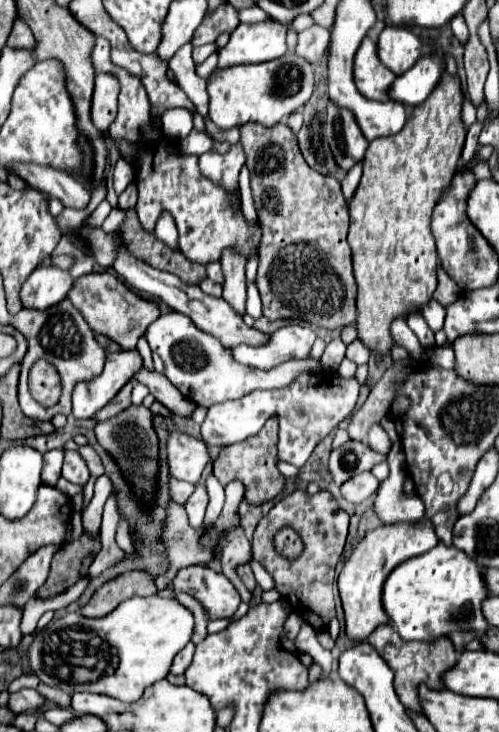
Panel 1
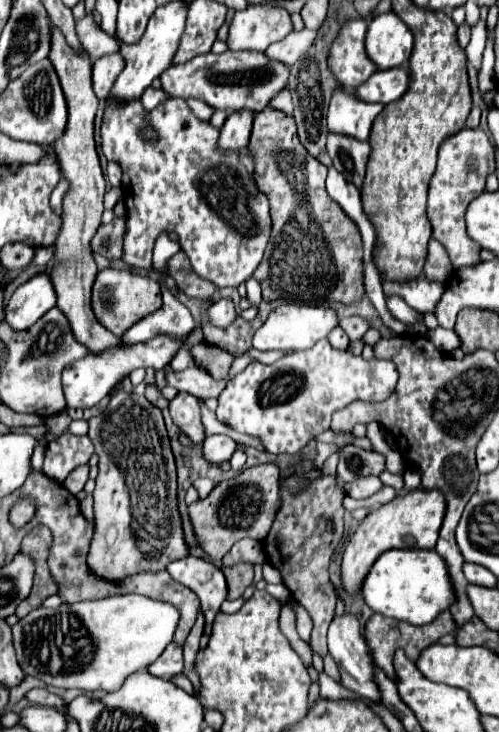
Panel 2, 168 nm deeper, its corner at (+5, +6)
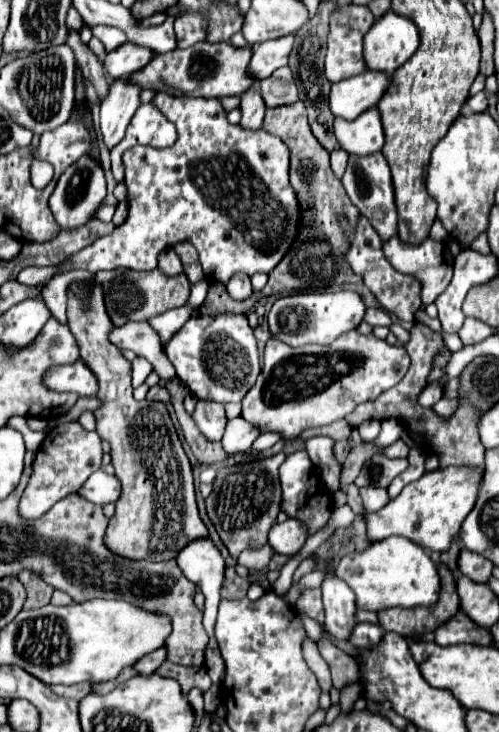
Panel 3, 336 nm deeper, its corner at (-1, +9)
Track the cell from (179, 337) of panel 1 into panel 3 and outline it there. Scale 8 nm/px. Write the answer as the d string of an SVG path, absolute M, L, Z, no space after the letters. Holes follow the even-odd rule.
M127 322L123 326L115 326L109 340L117 348L133 350L137 356L151 354L153 362L159 358L159 336L155 336L155 330L151 330L147 322Z

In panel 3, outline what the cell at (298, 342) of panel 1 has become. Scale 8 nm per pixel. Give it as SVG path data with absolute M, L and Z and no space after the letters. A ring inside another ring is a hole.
M341 290L333 294L293 294L277 298L267 314L267 320L271 334L285 344L331 344L337 336L355 330L361 324L365 310L367 306L363 296L351 290Z

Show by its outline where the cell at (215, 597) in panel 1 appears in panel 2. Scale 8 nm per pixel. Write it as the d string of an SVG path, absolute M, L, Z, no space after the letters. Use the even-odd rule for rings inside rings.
M185 557L179 561L169 563L167 567L169 575L189 587L201 601L201 609L205 615L205 631L201 637L201 647L205 647L209 635L211 635L211 625L213 619L221 607L221 603L227 599L227 583L223 571L213 565L211 561L199 559L199 557Z

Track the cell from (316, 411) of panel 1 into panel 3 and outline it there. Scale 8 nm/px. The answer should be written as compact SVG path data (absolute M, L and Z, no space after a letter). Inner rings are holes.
M351 330L333 344L305 344L299 348L271 338L265 346L265 368L243 400L243 418L259 424L263 432L275 430L289 440L307 428L345 418L359 404L371 402L387 388L399 384L407 370L409 354L405 348L391 346L375 334L363 336Z

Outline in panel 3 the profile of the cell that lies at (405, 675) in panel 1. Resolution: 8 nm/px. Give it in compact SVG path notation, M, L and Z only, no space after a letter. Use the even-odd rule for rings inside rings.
M437 562L441 576L439 600L433 606L421 608L387 608L379 612L381 628L397 632L401 636L413 636L421 632L433 632L437 624L447 622L459 610L459 596L455 590L455 574L441 562Z

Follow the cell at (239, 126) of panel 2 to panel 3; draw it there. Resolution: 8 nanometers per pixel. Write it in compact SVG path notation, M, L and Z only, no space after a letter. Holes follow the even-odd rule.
M255 82L247 92L243 92L241 96L241 126L249 128L249 130L257 130L261 128L263 122L263 114L265 114L265 102L261 98L261 90L259 90L259 82Z

